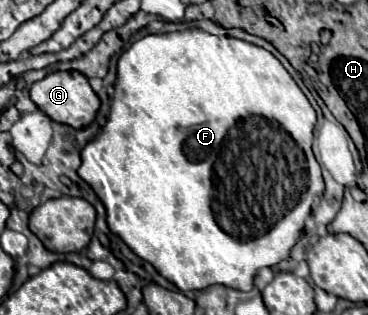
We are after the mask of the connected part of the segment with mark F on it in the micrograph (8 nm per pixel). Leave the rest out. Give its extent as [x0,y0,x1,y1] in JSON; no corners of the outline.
[78,29,324,293]

